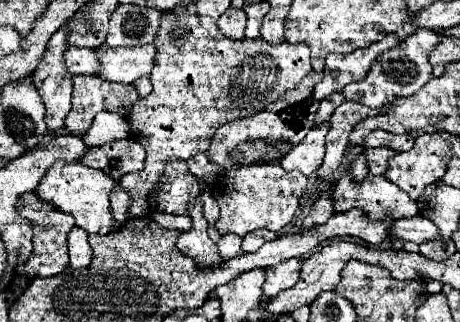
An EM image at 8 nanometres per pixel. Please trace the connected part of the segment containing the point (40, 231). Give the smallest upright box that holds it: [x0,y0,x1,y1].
[17,191,75,279]

